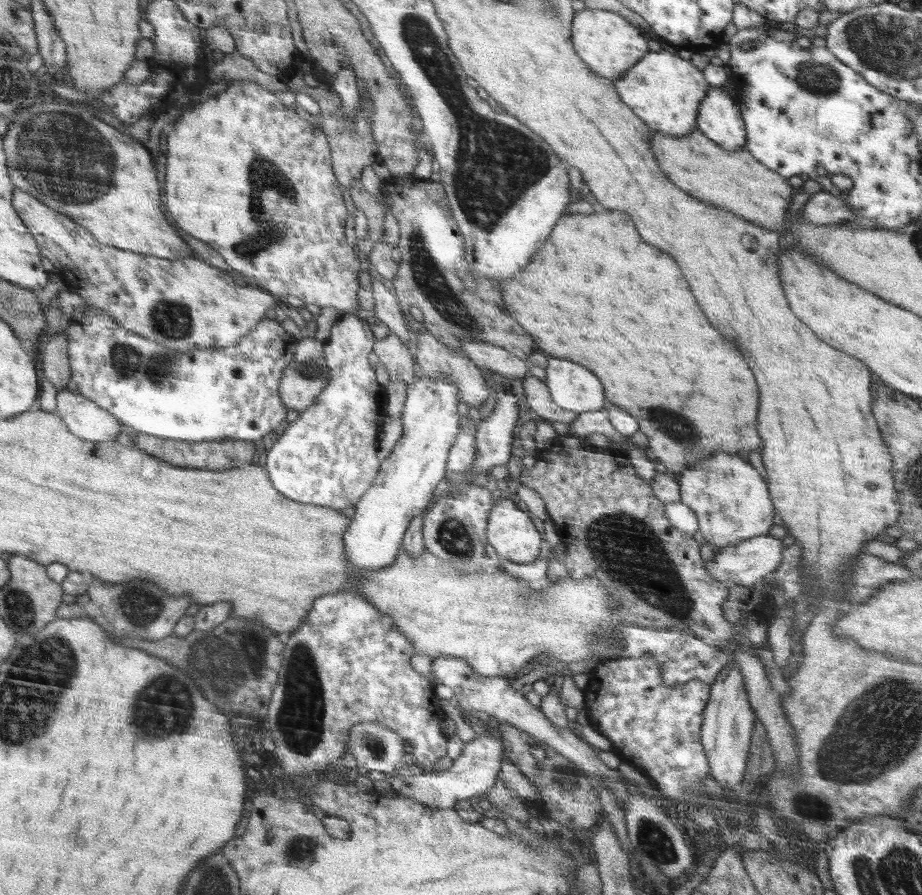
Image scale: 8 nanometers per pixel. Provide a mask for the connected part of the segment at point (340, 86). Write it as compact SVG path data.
M343 64L343 69L332 79L330 87L340 96L343 103L341 118L346 115L346 121L354 119L354 113L359 109L359 83L351 64Z

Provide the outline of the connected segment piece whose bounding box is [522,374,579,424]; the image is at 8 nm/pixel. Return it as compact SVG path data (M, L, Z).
M528 374L522 379L522 388L525 392L525 401L545 422L571 423L578 418L579 413L560 407L548 392L547 383Z

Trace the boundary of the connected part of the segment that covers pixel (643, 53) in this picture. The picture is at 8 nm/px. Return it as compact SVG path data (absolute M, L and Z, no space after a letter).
M584 9L576 12L574 24L571 25L572 40L575 51L592 66L596 75L600 75L613 83L620 80L629 69L633 69L644 57L647 57L648 44L646 38L626 22L623 15L607 10Z

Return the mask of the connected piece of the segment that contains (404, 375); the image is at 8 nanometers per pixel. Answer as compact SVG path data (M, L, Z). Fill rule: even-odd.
M390 333L384 340L374 342L374 352L379 363L386 367L391 377L412 384L418 372L415 372L415 358L406 345L398 340L398 336Z

